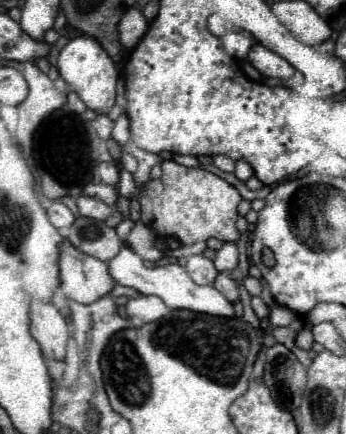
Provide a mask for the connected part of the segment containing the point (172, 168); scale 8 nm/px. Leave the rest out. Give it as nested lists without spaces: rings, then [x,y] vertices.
[[[162,161],[160,167],[162,167],[162,183],[166,187],[162,193],[162,211],[170,215],[172,221],[188,229],[196,241],[216,237],[222,243],[228,241],[236,243],[240,239],[240,233],[236,228],[238,219],[236,207],[242,201],[242,197],[230,183],[204,169],[182,167],[176,161]]]

